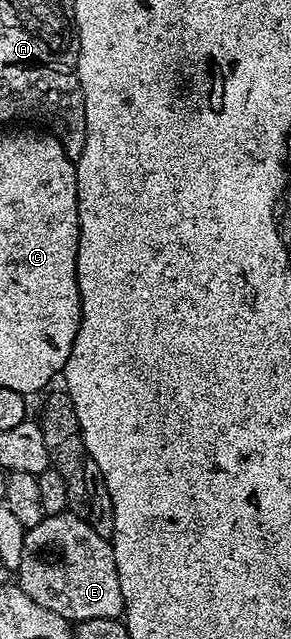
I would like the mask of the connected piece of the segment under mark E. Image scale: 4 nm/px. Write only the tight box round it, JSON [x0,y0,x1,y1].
[17,512,123,623]

